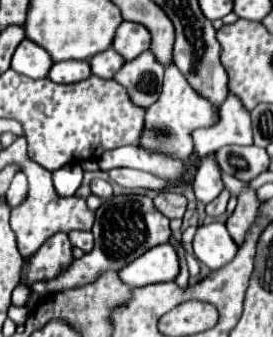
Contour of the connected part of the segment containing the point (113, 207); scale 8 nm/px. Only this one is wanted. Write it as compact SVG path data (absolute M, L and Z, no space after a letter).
M113 195L111 199L103 201L103 205L95 211L95 223L91 231L95 235L93 251L77 259L57 279L47 281L47 287L51 293L65 291L69 287L83 287L85 283L93 283L93 279L97 279L101 271L121 271L121 267L127 267L133 259L141 257L151 247L169 241L171 237L169 219L155 209L151 197L147 195Z

